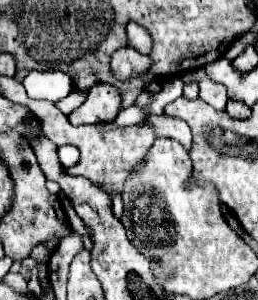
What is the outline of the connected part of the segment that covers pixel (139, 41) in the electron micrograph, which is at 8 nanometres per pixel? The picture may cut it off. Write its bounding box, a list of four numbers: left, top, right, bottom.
[127,23,151,55]

